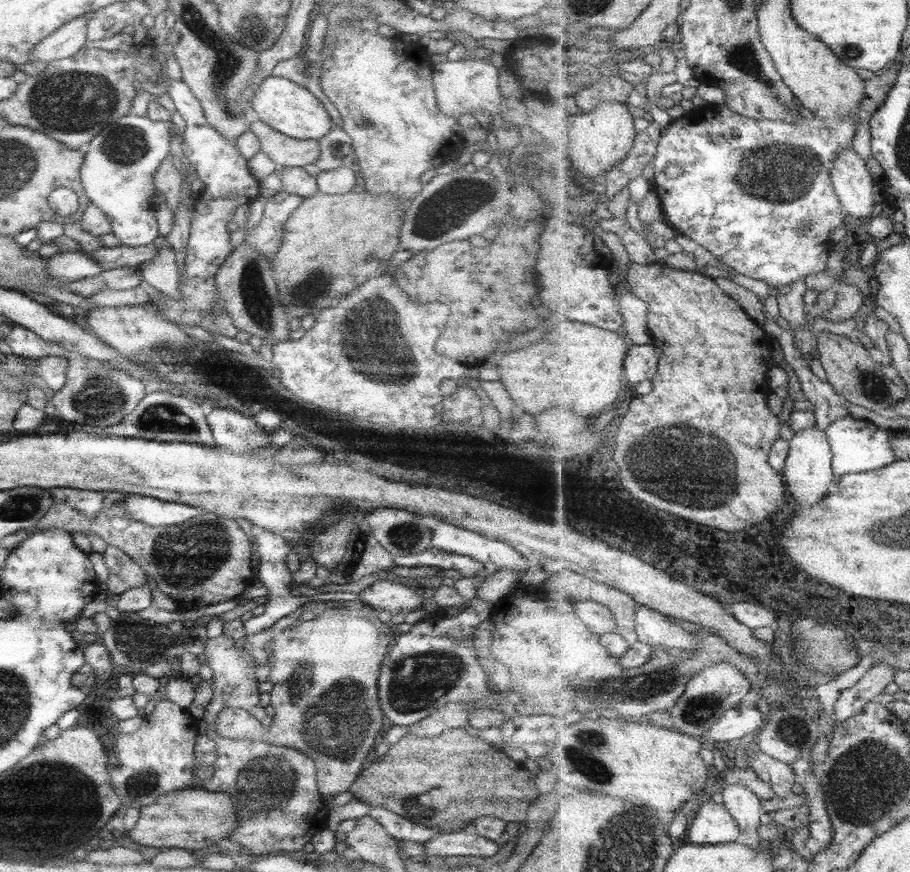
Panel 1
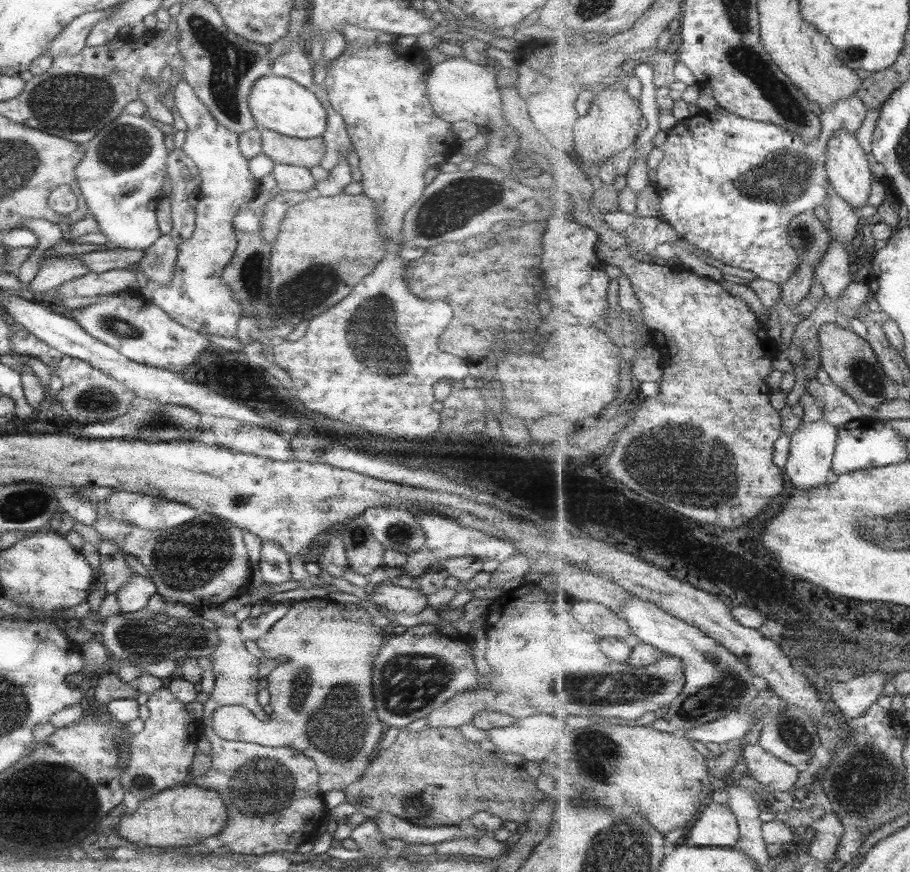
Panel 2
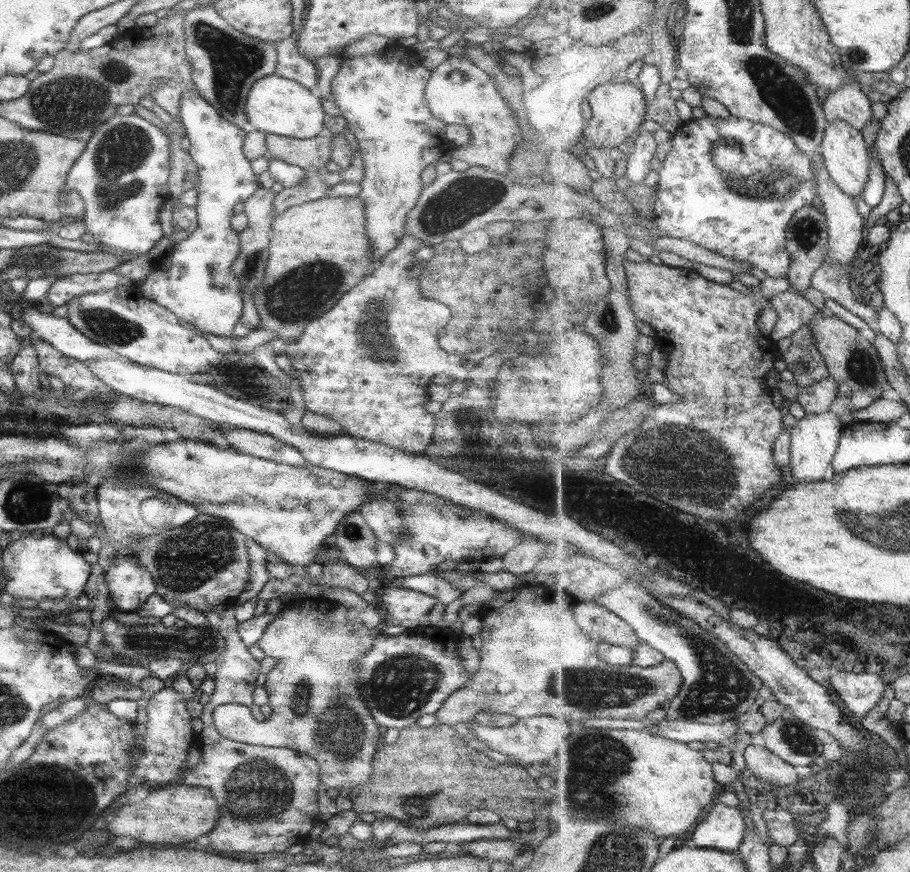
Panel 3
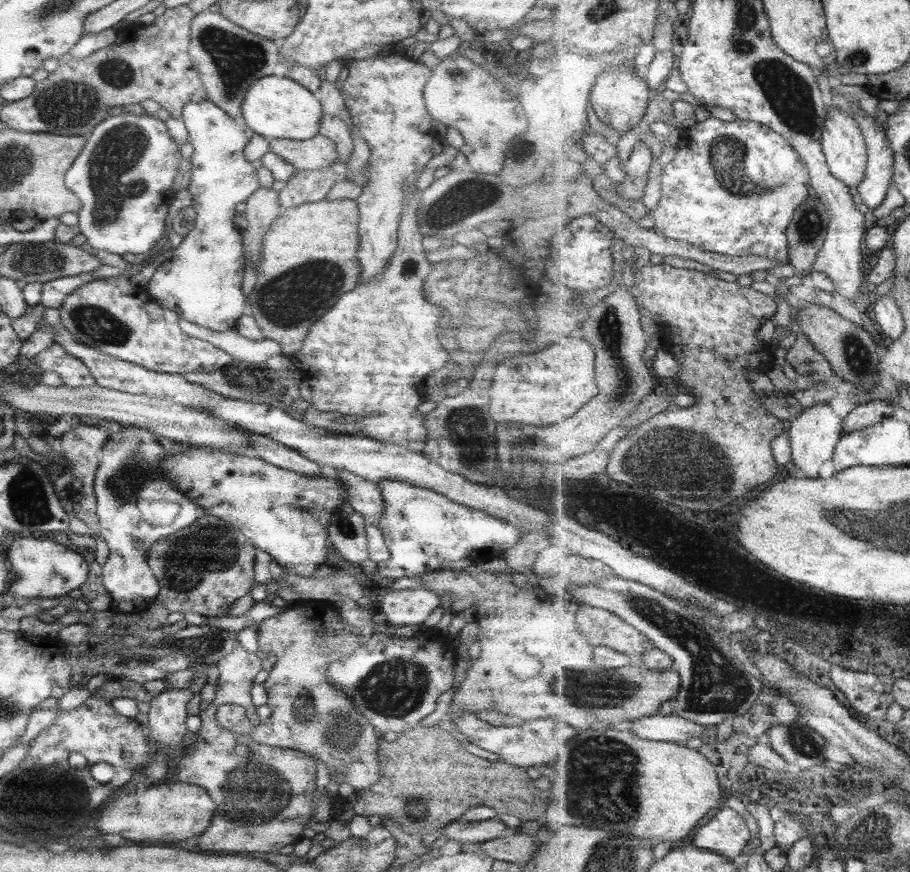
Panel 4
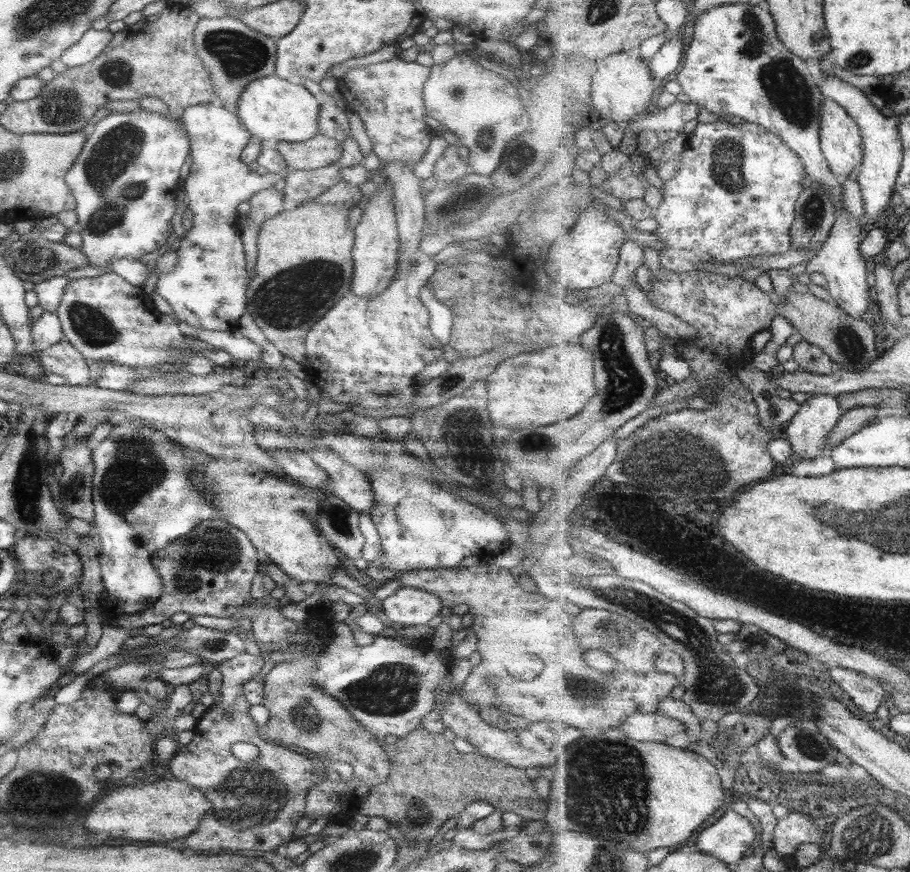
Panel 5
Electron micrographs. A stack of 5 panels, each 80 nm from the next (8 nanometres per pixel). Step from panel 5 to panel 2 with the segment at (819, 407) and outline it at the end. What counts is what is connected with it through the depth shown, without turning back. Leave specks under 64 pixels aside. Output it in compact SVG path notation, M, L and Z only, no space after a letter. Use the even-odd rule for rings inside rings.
M822 418L817 422L801 423L791 435L790 455L784 469L794 488L809 492L818 486L836 482L838 475L833 472L831 476L831 469L836 453L838 427Z

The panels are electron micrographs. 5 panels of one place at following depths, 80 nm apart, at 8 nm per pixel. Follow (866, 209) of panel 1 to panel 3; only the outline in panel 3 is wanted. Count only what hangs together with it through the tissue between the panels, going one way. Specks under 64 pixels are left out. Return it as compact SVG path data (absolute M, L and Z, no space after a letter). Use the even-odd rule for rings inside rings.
M834 120L829 124L820 148L826 160L827 170L830 172L831 178L839 185L839 188L843 189L843 192L854 198L861 197L866 186L868 186L872 162L872 157L869 157L869 150L865 146L865 138L858 128L844 120Z

